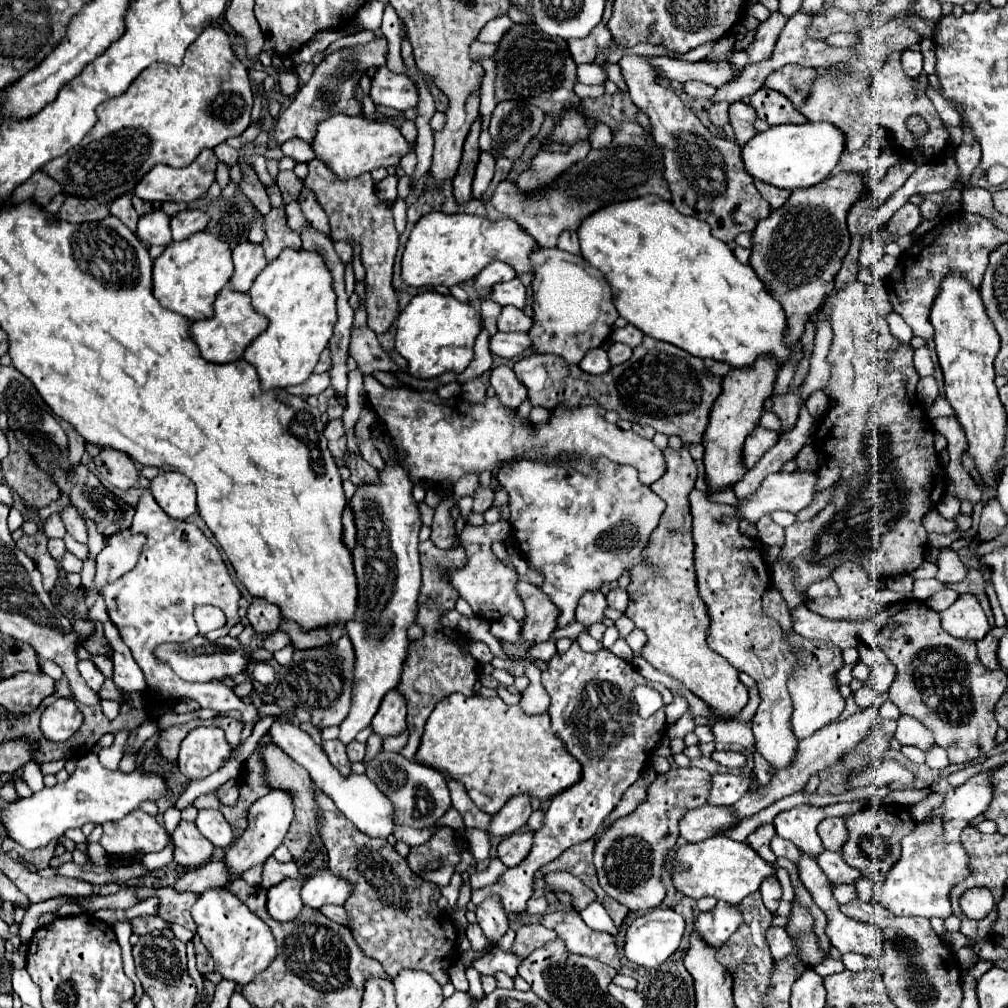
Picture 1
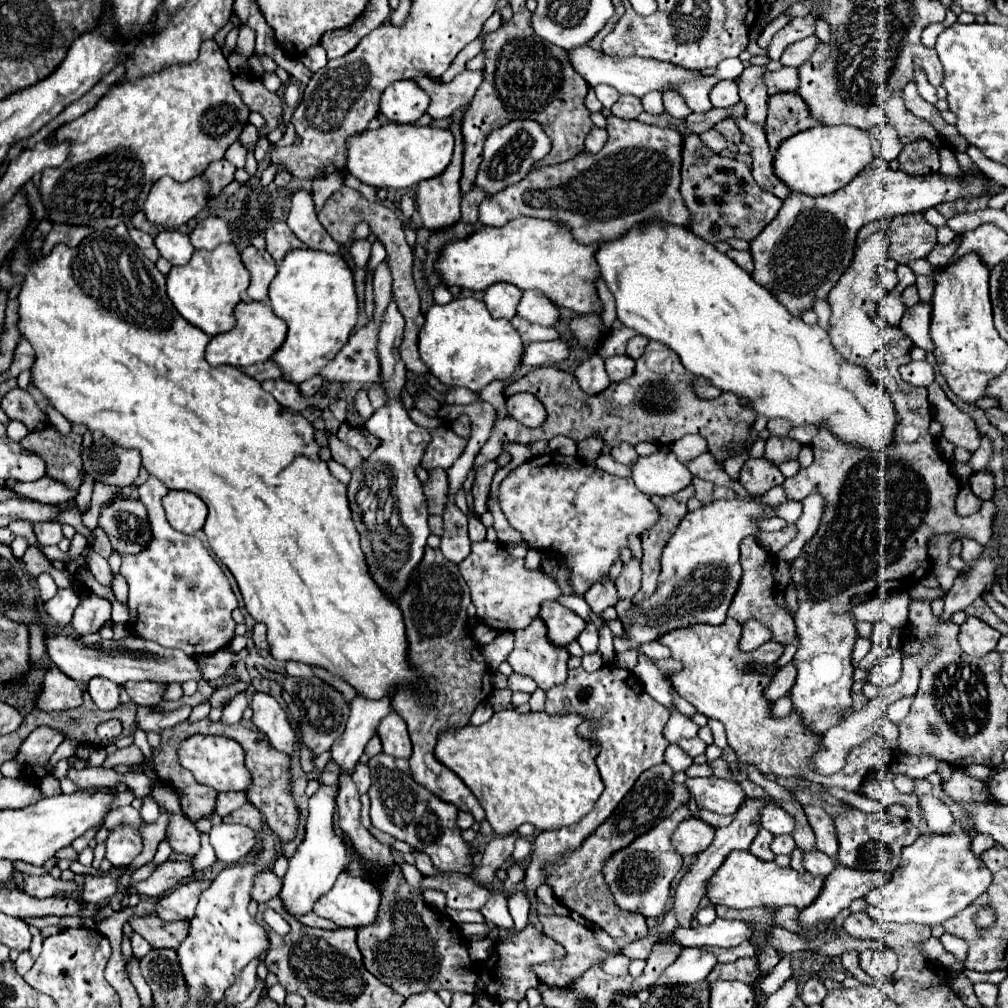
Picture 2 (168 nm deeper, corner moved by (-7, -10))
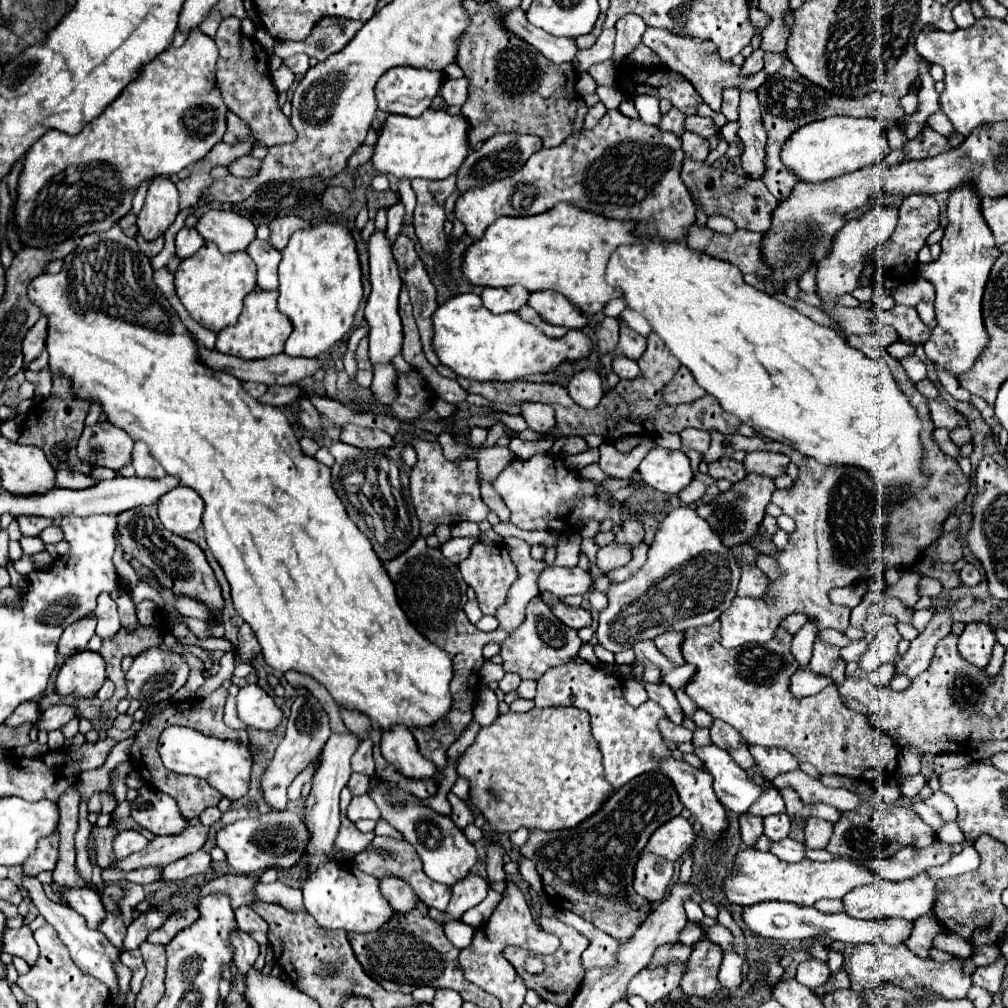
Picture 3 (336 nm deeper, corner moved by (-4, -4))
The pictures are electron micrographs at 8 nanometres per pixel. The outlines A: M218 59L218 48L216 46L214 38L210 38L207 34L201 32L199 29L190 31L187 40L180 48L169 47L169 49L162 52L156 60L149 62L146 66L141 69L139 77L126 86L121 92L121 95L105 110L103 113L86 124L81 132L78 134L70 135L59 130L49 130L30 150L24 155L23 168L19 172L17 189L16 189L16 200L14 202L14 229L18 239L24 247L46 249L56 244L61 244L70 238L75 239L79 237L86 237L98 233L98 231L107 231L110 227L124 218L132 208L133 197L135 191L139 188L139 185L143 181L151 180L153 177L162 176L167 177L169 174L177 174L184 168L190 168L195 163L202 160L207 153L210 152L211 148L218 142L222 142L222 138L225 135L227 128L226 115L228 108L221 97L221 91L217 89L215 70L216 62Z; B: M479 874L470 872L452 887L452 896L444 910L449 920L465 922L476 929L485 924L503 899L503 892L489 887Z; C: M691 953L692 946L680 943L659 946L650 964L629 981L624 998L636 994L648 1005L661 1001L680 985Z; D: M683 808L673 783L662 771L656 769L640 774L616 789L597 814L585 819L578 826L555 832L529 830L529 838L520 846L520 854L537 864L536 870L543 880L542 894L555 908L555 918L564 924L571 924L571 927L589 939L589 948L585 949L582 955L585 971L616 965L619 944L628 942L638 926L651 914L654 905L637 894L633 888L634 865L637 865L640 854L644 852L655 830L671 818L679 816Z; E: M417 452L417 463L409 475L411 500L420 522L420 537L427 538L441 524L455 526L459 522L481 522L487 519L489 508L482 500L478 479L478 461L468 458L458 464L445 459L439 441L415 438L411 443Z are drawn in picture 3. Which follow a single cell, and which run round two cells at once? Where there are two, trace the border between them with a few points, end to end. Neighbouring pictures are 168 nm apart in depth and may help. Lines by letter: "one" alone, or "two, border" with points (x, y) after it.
A: one
B: two, border (489, 887), (482, 900), (473, 905), (461, 917), (462, 919)
C: two, border (685, 962), (661, 965), (658, 968), (654, 967), (652, 969), (645, 967)
D: two, border (555, 910), (570, 910), (620, 942)
E: one

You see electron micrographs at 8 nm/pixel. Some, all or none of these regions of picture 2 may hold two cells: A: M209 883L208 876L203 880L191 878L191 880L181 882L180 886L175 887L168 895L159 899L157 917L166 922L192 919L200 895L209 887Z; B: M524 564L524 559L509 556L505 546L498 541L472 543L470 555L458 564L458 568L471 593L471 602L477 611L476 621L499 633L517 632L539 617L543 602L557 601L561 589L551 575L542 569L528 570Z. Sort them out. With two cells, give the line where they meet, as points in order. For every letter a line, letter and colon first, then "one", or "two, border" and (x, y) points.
A: one
B: one

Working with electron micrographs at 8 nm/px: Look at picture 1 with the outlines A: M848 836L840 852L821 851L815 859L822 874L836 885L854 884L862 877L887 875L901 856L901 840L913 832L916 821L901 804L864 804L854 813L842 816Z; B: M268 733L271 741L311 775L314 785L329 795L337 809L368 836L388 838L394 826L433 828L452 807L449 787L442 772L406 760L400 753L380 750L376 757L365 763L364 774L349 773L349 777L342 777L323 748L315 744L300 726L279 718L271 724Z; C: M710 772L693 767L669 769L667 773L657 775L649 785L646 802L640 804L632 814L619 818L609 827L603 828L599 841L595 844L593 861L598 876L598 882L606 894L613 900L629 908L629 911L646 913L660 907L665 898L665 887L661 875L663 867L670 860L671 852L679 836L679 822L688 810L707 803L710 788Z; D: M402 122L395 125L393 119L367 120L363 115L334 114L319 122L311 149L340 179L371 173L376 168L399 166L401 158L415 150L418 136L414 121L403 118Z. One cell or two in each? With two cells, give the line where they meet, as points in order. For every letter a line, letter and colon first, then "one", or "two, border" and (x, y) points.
A: two, border (840, 852), (842, 859), (862, 876)
B: two, border (365, 773), (391, 803), (392, 823), (394, 825)
C: one
D: two, border (399, 124), (398, 129), (400, 133), (410, 143), (415, 143)

